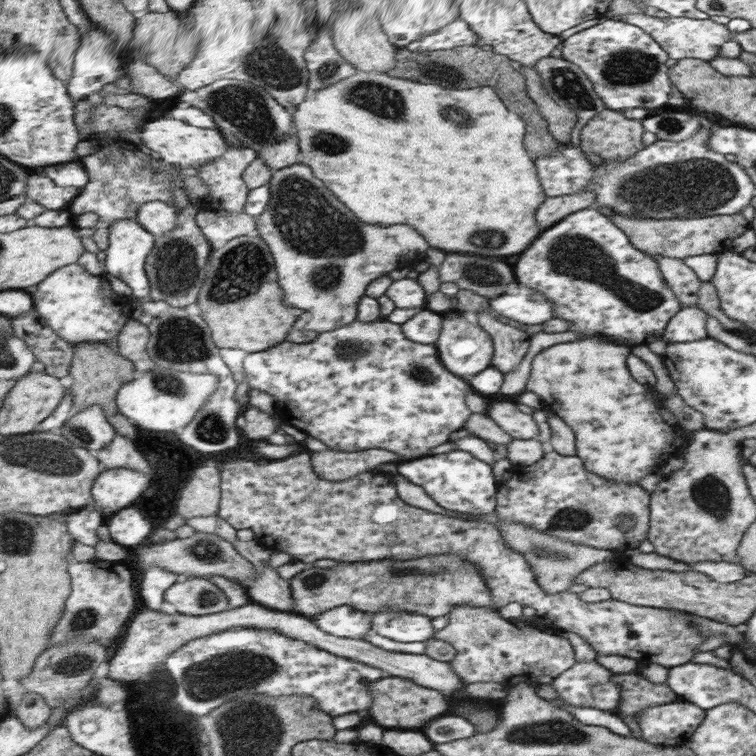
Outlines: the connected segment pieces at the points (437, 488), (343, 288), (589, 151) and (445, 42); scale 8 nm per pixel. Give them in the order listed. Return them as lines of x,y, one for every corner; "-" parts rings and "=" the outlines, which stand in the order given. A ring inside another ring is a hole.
448,452
428,458
418,458
400,464
398,472
410,482
422,486
426,494
448,512
468,515
490,515
498,505
498,486
489,463
474,458
468,452
=
302,163
278,169
269,185
269,205
256,217
257,229
276,254
284,302
304,310
301,316
306,320
297,320
293,328
324,333
351,324
370,280
414,260
414,250
418,254
428,250
426,240
410,226
378,226
358,220
322,180
314,178
314,170
=
606,108
584,125
580,133
580,142
585,154
595,160
602,162
623,161
645,147
642,143
642,134
645,130
642,121
628,119
622,111
=
457,18
456,22
451,22
437,30
428,37
420,38
408,46
408,50
416,52
434,52
434,50
450,50
457,46
472,45
478,40
478,37
470,30
468,23
462,18

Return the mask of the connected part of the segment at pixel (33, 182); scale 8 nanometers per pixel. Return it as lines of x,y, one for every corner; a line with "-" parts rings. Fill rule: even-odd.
34,174
28,180
30,198
42,202
50,210
62,210
62,208
70,206
78,198
80,192
82,192
82,189
74,188
74,186
72,188
58,186
47,174
44,174
44,176

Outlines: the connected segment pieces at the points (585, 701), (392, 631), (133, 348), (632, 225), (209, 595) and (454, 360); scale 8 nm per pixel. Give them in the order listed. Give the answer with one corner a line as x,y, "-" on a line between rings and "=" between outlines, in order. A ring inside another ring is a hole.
596,660
584,663
577,663
571,669
554,678
552,685
556,692
560,694
560,699
565,705
575,707
588,707
597,709
607,709
613,711
620,702
620,689
613,680
612,673
604,668
=
383,610
371,614
372,633
376,632
398,642
424,642
435,633
432,619
423,614
401,610
=
128,319
123,328
120,329
119,353
136,363
136,370
141,374
153,372
158,368
147,353
150,331
145,324
139,320
=
614,212
616,226
624,230
631,243
646,254
660,257
688,258
702,254
724,253
731,249
734,240
750,228
742,213
714,215
694,219
684,218
636,218
=
206,576
190,577
184,582
174,583
164,593
164,600
174,604
178,613
192,616
233,609
228,595
=
446,313
444,338
436,342
440,346
440,358
448,362
452,374
470,380
483,373
494,360
494,340
479,324
466,321
462,313

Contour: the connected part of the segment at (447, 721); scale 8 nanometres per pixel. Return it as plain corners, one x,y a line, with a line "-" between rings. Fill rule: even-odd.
448,714
428,722
428,726
424,727
424,734
428,736
428,740
442,744
442,742
460,740
460,738
470,738
474,734
474,728
476,727
468,720

